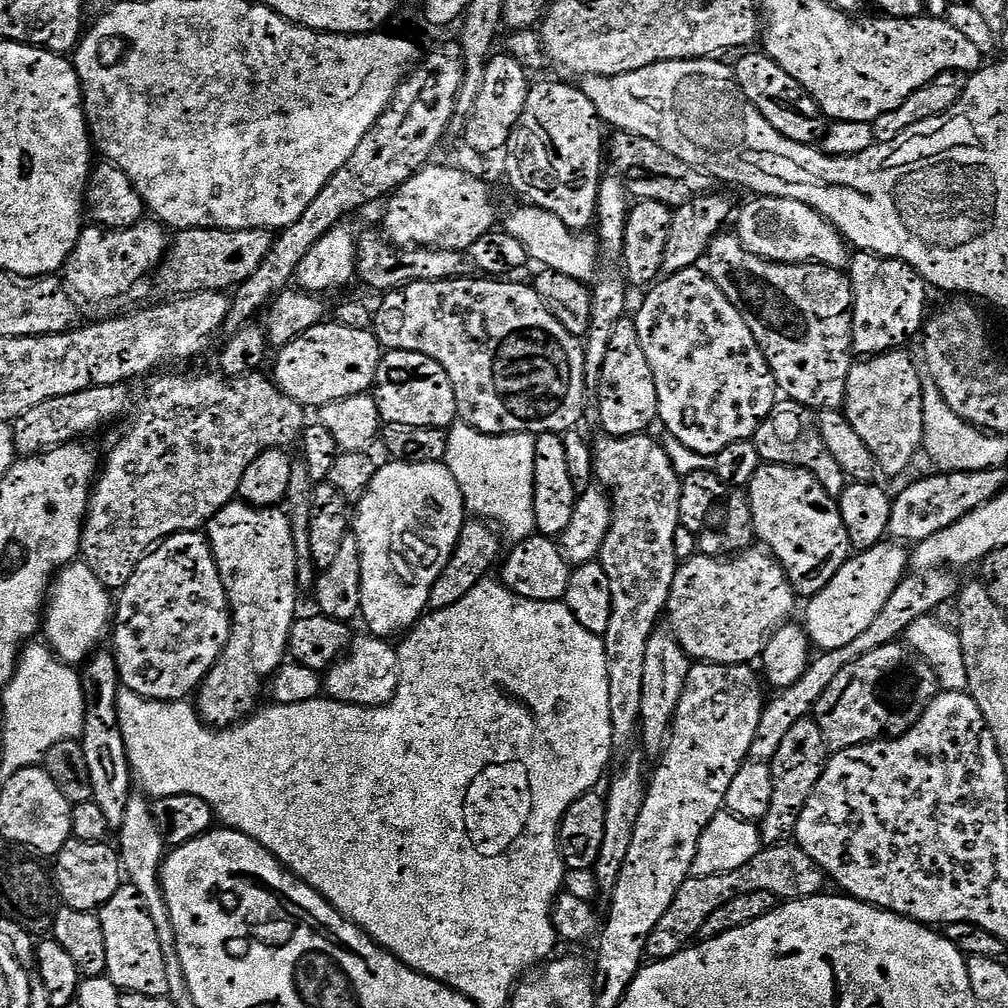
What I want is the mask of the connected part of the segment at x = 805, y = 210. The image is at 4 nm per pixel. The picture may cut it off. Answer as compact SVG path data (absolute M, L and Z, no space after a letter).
M756 196L741 212L739 209L735 224L735 235L739 236L746 251L764 260L779 264L828 264L841 270L849 267L850 248L844 237L820 213L797 200Z

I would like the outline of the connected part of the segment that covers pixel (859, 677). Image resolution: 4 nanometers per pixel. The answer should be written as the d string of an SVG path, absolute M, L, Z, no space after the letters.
M903 643L887 644L870 654L862 654L822 694L814 709L814 719L832 752L841 752L872 740L902 736L916 725L918 718L941 691L934 670Z

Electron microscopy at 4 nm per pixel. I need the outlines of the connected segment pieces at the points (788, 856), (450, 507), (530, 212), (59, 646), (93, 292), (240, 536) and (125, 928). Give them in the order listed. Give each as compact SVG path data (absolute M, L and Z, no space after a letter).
M795 842L761 847L760 852L754 854L750 862L746 862L746 866L738 866L738 870L733 872L713 876L691 875L686 882L682 882L678 894L674 894L674 902L670 902L666 914L658 918L658 926L654 926L648 939L647 959L655 962L674 958L674 954L689 947L699 937L702 926L706 926L706 918L710 918L710 914L714 914L718 906L726 906L730 898L738 898L738 894L770 890L770 894L781 901L801 900L821 895L825 891L824 884L826 885L826 877L823 870Z
M391 462L384 469L378 470L374 475L374 480L370 482L365 496L354 508L354 534L358 538L358 548L362 554L362 602L360 603L360 616L362 620L368 623L367 631L377 638L399 637L415 628L417 620L425 615L429 607L428 599L434 584L438 581L438 576L442 570L446 569L451 556L455 552L456 543L459 540L459 534L463 530L466 521L466 505L464 495L460 493L458 482L454 482L454 474L443 463L438 464L398 464Z
M523 206L516 208L508 216L506 231L514 238L518 238L528 250L528 255L533 261L536 260L549 272L566 274L575 280L592 282L597 279L596 252L598 256L598 244L591 235L577 234L573 229L562 222L554 214L535 206Z
M77 562L61 570L44 616L43 639L65 664L83 665L103 645L100 644L103 640L105 643L114 624L114 600L108 596L111 596L109 589L88 564Z
M145 218L129 228L91 227L81 231L74 250L68 256L68 263L62 269L62 276L68 279L67 287L81 301L93 300L96 304L104 304L107 300L118 299L139 280L147 276L149 279L170 247L170 236L167 236L169 233L165 225L152 218Z
M233 502L225 506L221 512L213 520L208 521L206 525L206 535L208 543L212 545L212 553L216 559L216 565L220 571L220 577L224 583L224 589L228 595L228 605L232 607L232 629L230 630L230 638L226 642L226 646L222 650L222 654L218 658L218 662L208 671L208 677L198 689L198 697L200 696L200 704L198 703L198 715L205 724L219 730L221 728L231 728L234 724L239 724L241 720L253 715L257 711L258 705L261 703L260 695L265 695L266 685L276 675L281 664L285 663L286 657L289 655L288 643L290 642L290 632L294 626L294 622L298 618L296 612L296 536L292 533L292 524L288 521L288 516L284 512L280 512L279 507L274 508L254 508L251 504L243 502Z
M130 882L120 888L98 912L102 934L106 934L106 973L124 992L137 992L147 996L168 996L168 975L164 947L158 938L154 918L144 904L140 891Z

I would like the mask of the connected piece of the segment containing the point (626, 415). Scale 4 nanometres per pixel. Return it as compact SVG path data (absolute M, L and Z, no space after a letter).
M625 318L614 326L614 338L610 338L610 350L602 366L598 392L600 424L607 435L639 436L647 433L652 423L657 423L660 415L658 390L654 386L654 374L650 370L646 350L642 350L642 342L638 342L635 319Z

